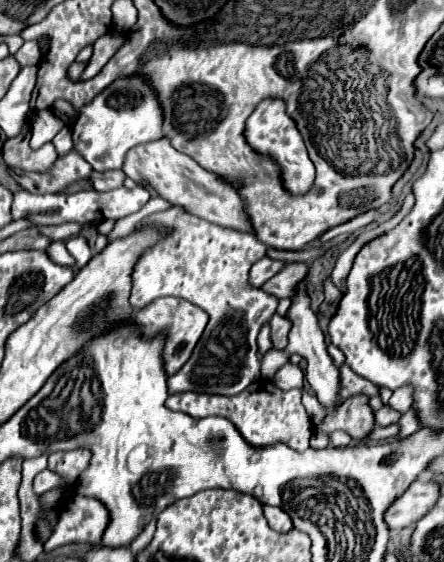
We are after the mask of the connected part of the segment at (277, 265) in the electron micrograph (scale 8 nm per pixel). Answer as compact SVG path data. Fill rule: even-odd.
M262 258L262 260L258 260L254 266L252 266L252 270L250 270L250 284L254 286L254 288L262 288L262 284L270 278L270 276L274 276L274 274L278 274L278 270L282 270L282 266L284 266L286 262L282 262L282 260L270 260L270 258Z

